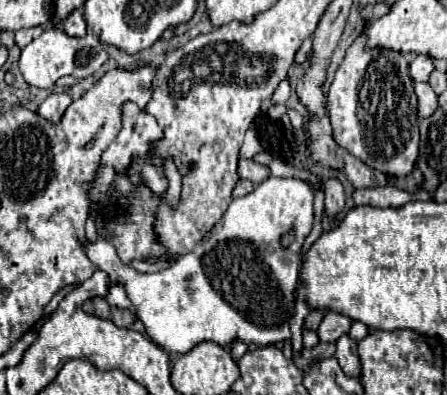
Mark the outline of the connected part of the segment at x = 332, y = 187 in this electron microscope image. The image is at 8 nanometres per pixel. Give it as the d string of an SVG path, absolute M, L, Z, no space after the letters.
M331 178L325 182L325 214L335 220L345 206L345 192L339 180Z

